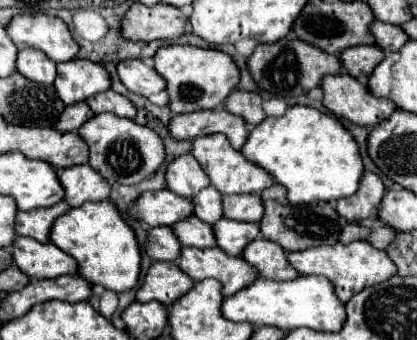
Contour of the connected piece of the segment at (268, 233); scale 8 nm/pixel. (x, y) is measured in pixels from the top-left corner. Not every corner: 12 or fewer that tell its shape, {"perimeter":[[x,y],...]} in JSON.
{"perimeter":[[285,189],[261,191],[261,235],[303,251],[339,241],[333,203],[289,205]]}

